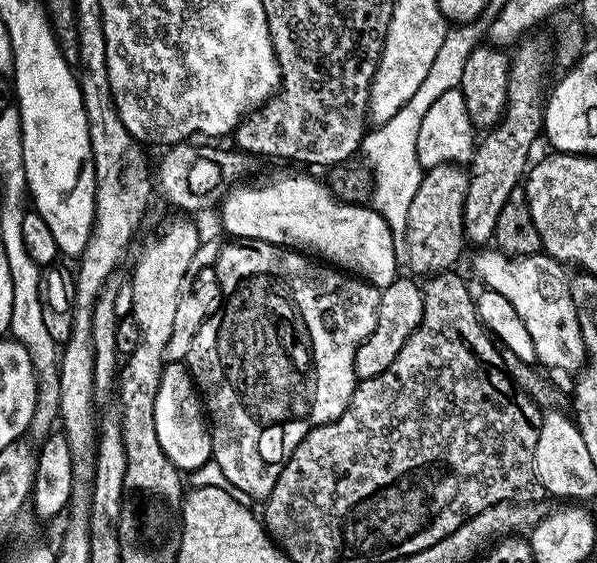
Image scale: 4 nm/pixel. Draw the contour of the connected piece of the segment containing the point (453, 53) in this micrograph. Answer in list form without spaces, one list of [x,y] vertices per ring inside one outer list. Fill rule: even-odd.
[[[481,18],[450,27],[443,38],[443,46],[439,46],[439,54],[435,54],[435,62],[431,62],[427,78],[423,78],[419,90],[415,90],[415,95],[411,97],[411,102],[407,102],[407,106],[403,106],[403,110],[398,110],[387,122],[370,127],[361,140],[359,152],[362,157],[365,155],[369,159],[367,164],[373,177],[371,206],[384,218],[391,230],[398,262],[407,257],[407,210],[411,210],[411,198],[415,198],[415,190],[419,190],[423,175],[415,150],[419,125],[423,122],[427,110],[431,110],[431,105],[442,94],[447,94],[447,90],[452,88],[461,87],[465,60],[473,53],[473,49],[482,43],[486,32],[486,21]]]

